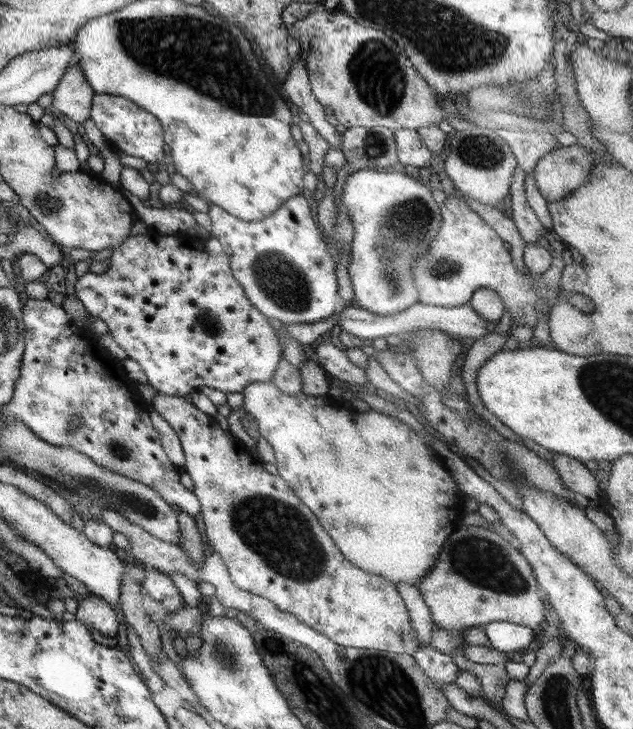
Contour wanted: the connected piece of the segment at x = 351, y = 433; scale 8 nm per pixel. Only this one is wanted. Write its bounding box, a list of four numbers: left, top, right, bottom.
[241,380,466,586]

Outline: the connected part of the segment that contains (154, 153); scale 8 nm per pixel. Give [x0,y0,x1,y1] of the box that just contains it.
[90,94,165,163]

